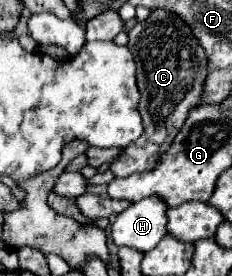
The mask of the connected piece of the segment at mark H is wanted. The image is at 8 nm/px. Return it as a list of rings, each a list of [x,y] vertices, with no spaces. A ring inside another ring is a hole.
[[[141,200],[117,214],[111,226],[111,238],[117,246],[149,252],[167,234],[167,204],[161,200]]]

